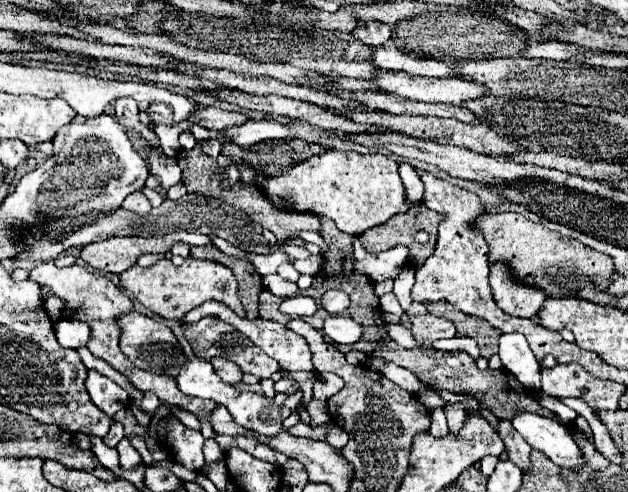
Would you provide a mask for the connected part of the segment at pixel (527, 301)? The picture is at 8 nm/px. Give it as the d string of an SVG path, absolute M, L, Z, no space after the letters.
M495 261L489 267L489 285L497 305L515 317L535 317L545 299L545 293L539 291L539 287L517 281L513 269L507 263Z

